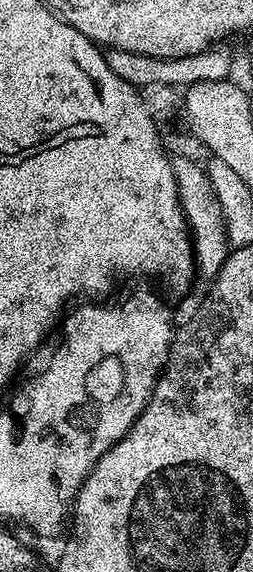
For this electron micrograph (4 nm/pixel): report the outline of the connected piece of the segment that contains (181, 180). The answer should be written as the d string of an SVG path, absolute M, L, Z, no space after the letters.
M171 156L171 169L173 178L177 182L177 194L179 195L179 205L183 207L183 213L187 218L187 225L191 230L191 244L195 253L195 267L200 277L204 276L207 282L214 280L215 275L221 270L229 251L229 241L227 239L227 223L225 214L221 212L221 202L217 202L217 194L213 194L213 186L207 177L206 167L202 163L194 164L187 156Z

